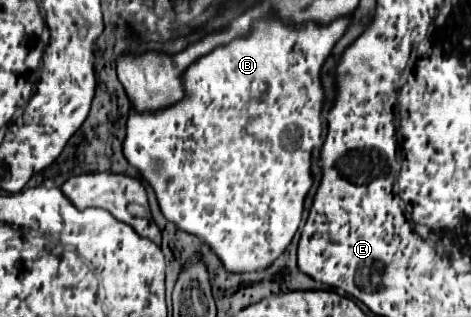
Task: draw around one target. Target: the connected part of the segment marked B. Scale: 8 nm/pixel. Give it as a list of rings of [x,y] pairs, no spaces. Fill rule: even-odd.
[[[268,17],[260,19],[254,23],[254,29],[250,37],[240,37],[234,39],[226,47],[218,47],[212,53],[204,55],[198,59],[194,65],[188,67],[184,73],[184,87],[186,87],[186,97],[176,103],[170,109],[162,109],[158,113],[136,113],[134,109],[130,111],[128,125],[126,125],[126,139],[124,139],[124,157],[128,159],[130,165],[134,165],[142,177],[152,185],[156,191],[160,209],[164,217],[172,223],[176,223],[180,229],[196,235],[202,243],[208,243],[212,251],[222,259],[224,267],[232,273],[246,273],[246,271],[258,271],[268,267],[292,241],[300,221],[302,221],[302,209],[304,209],[304,197],[312,185],[310,177],[310,153],[317,144],[322,144],[321,133],[324,120],[320,120],[325,101],[325,92],[320,79],[320,67],[324,65],[326,57],[330,55],[334,43],[342,37],[350,23],[350,17],[342,17],[332,21],[330,25],[284,25],[282,21]],[[250,101],[256,101],[254,105],[248,105]]]

